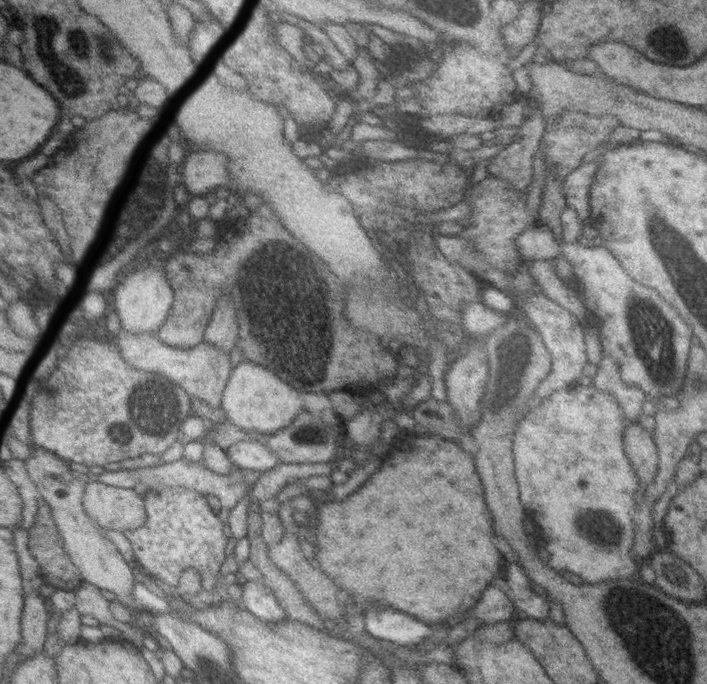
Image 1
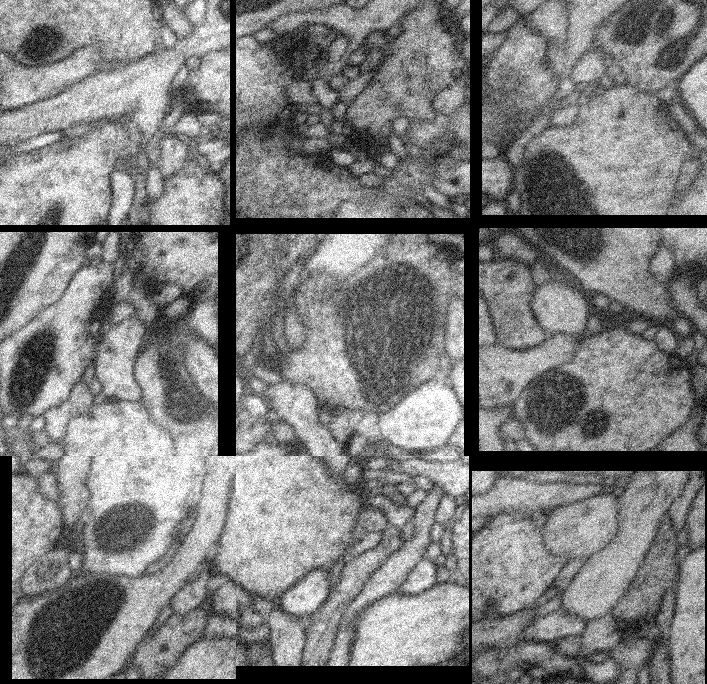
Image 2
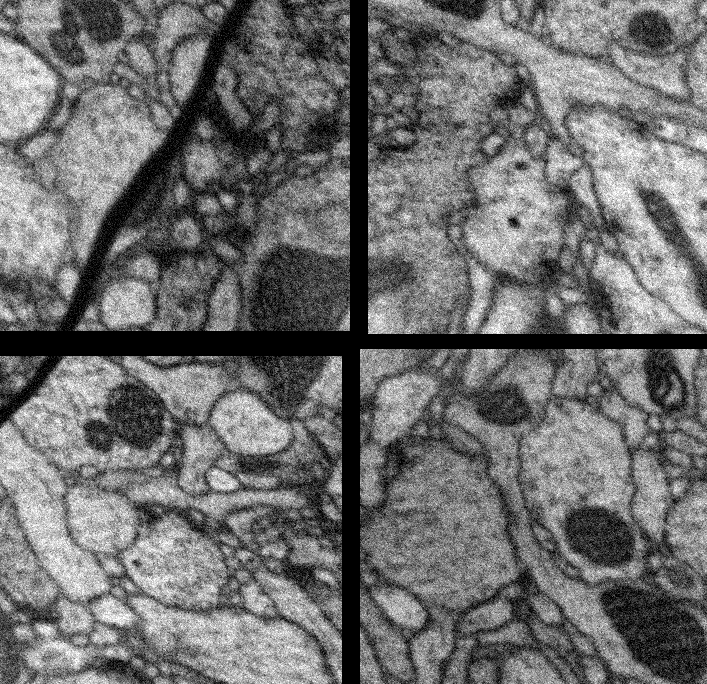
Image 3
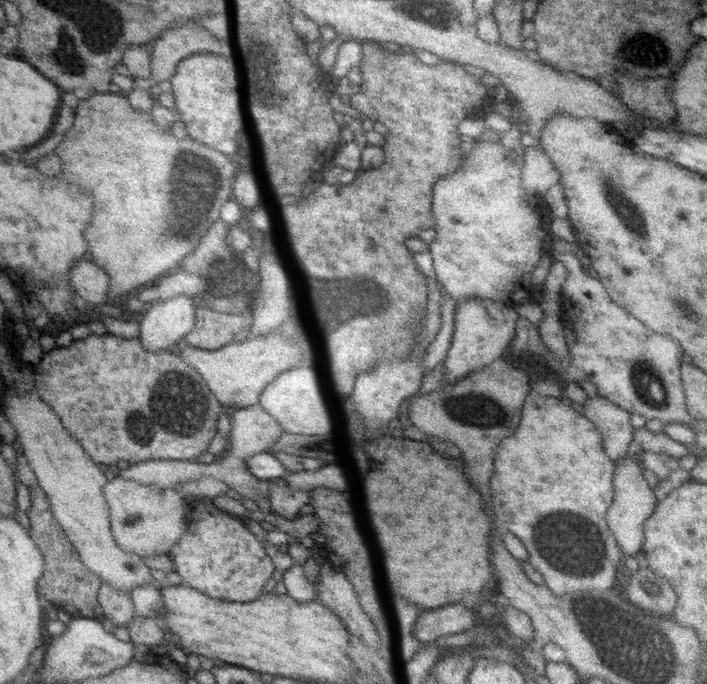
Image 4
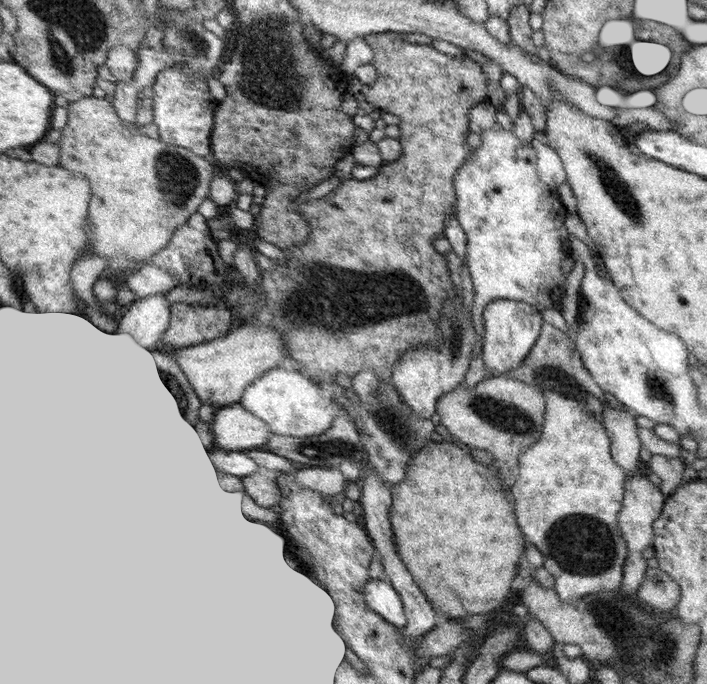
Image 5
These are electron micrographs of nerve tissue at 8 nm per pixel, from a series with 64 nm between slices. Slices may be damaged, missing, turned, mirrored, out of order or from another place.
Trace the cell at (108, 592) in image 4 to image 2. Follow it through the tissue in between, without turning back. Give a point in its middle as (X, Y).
(601, 635)

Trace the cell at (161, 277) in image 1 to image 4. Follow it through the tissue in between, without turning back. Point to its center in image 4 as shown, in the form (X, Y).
(166, 323)

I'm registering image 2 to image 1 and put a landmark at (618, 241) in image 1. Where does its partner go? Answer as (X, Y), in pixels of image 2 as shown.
(68, 259)

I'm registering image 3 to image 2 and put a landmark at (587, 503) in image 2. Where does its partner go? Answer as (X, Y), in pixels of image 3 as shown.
(94, 493)

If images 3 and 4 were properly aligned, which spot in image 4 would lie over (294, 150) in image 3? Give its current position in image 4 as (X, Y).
(293, 179)

